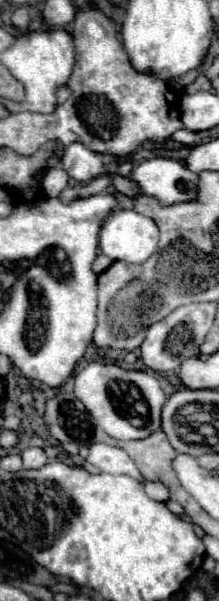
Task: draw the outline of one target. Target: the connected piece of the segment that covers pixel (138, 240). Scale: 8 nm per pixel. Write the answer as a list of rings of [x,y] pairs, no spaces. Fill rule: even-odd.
[[[134,209],[112,213],[100,229],[100,249],[112,261],[144,263],[156,251],[156,245],[156,223]]]

